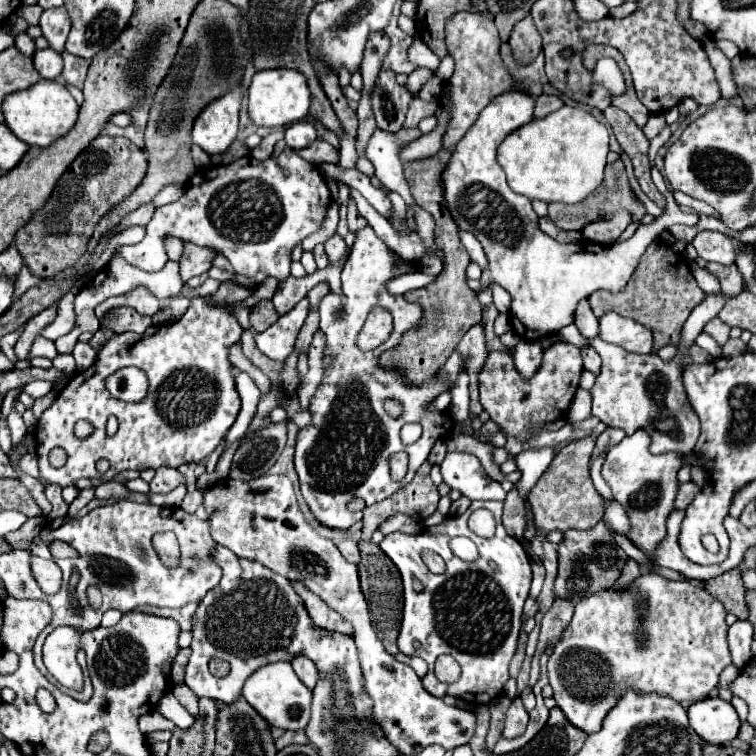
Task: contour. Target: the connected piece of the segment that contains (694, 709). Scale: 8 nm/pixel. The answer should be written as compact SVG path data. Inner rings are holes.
M706 698L688 708L690 726L708 744L728 744L736 738L740 720L730 702L722 698Z

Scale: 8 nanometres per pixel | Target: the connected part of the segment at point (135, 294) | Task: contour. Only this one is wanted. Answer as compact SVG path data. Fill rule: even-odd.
M144 288L132 290L128 294L128 306L132 306L134 310L138 310L140 314L146 314L146 316L152 316L152 314L156 314L160 310L158 300Z

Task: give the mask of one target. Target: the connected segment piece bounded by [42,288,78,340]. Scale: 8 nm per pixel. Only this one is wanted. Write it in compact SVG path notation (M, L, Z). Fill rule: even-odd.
M72 288L66 296L62 296L62 300L58 302L58 316L56 320L44 328L42 336L48 340L56 340L58 336L64 336L66 332L70 332L70 328L74 326L74 296L78 294L78 288Z

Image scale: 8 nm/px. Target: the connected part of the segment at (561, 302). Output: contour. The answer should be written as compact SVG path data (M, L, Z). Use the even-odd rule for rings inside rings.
M506 92L496 96L478 116L478 120L474 122L474 126L466 132L466 136L458 142L450 162L446 164L442 176L440 176L440 184L444 190L444 200L448 206L450 216L454 218L454 222L458 224L460 230L466 230L470 234L474 234L486 256L490 262L490 268L482 274L482 282L498 282L510 296L512 296L512 306L510 306L510 320L512 320L512 328L518 336L522 336L524 340L540 340L544 336L556 334L562 326L572 324L574 322L574 310L578 300L588 298L592 292L596 290L608 290L608 292L620 292L628 280L632 278L634 270L640 264L642 254L646 252L648 244L662 234L662 230L670 228L672 224L688 224L694 226L698 222L698 214L684 214L674 198L666 198L666 212L656 218L654 224L650 226L638 226L638 230L634 232L634 236L626 242L614 244L614 246L604 246L604 244L592 244L592 242L584 242L584 244L560 244L556 240L552 240L550 236L546 236L540 228L538 228L538 216L532 210L532 204L528 198L514 194L510 190L510 186L506 184L506 176L504 170L500 168L500 164L496 162L496 148L498 144L516 128L528 124L534 116L534 100L530 94L526 92ZM456 166L462 168L462 172L456 172Z

